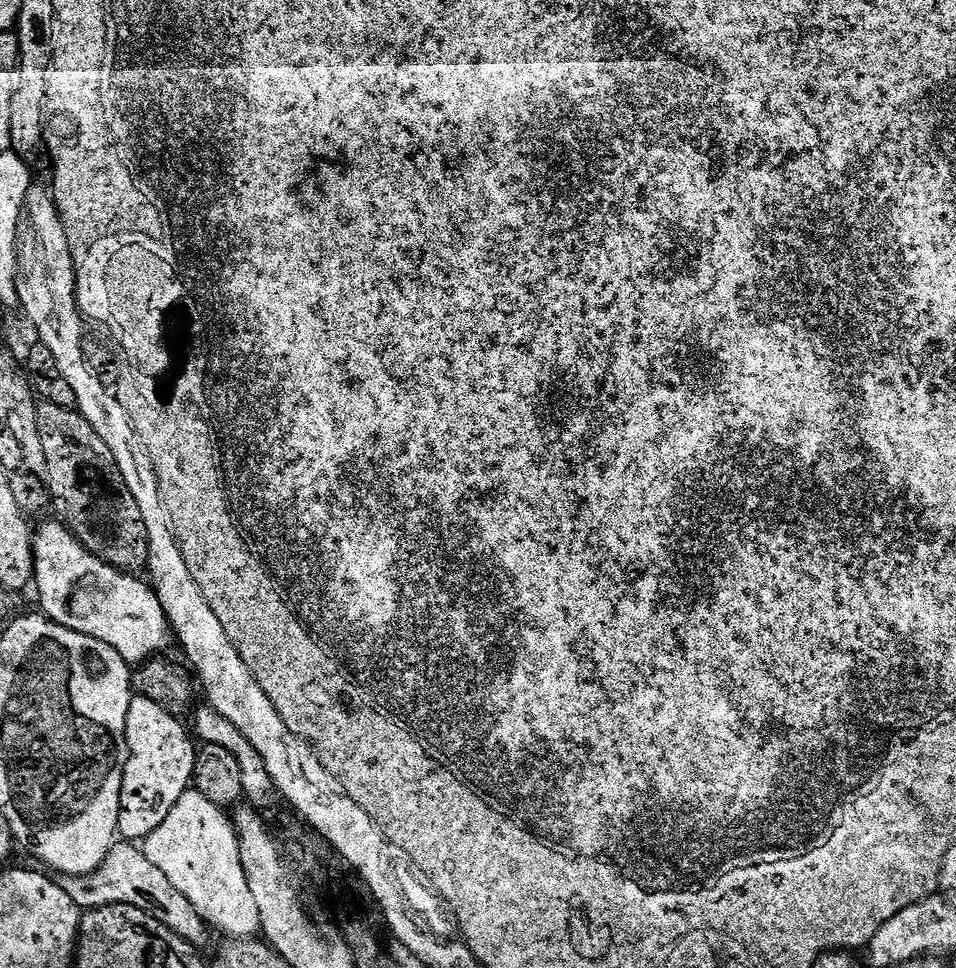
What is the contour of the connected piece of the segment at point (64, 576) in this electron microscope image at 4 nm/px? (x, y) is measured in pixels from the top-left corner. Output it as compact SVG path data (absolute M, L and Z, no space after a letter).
M52 520L38 528L34 551L34 588L40 591L41 609L49 620L94 638L104 648L118 650L130 666L139 666L165 651L170 636L168 616L148 584L95 556L67 523Z

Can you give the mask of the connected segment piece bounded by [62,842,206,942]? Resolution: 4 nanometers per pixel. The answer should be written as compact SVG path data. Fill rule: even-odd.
M120 842L113 848L104 865L85 876L64 876L64 889L82 910L105 908L111 904L129 904L159 914L165 926L182 938L200 942L204 936L205 917L197 905L191 904L170 877L146 858L143 847L132 842Z

